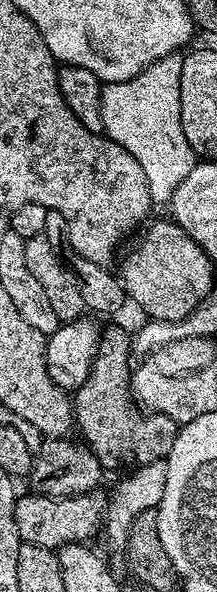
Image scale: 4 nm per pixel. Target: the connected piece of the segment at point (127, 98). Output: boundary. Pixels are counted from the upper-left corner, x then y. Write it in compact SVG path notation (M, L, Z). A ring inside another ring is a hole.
M180 53L169 54L157 62L152 62L146 70L130 82L110 82L101 91L101 115L103 131L112 142L118 142L135 160L139 160L139 168L143 168L143 176L147 176L147 188L151 192L154 203L172 203L175 188L183 184L187 172L196 166L199 158L194 154L191 144L187 144L187 136L183 136L183 124L179 112L179 76L183 72L183 57Z

